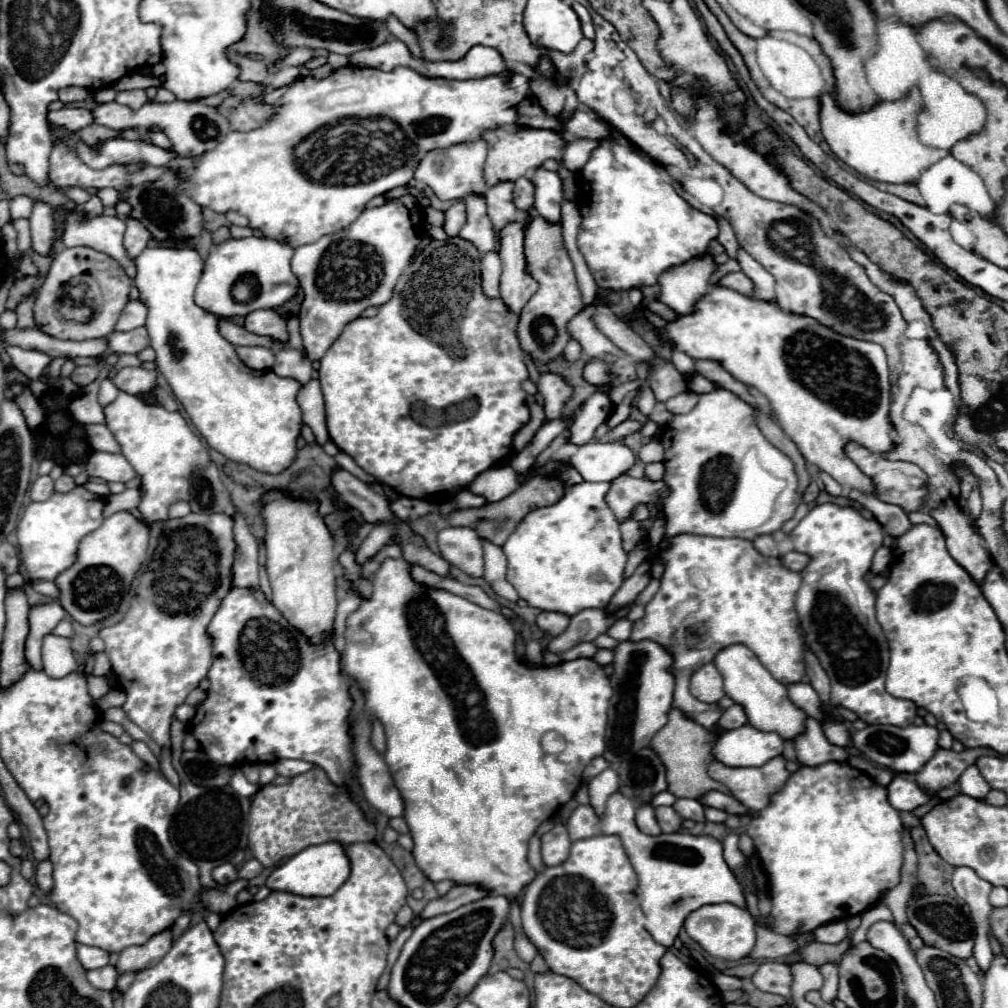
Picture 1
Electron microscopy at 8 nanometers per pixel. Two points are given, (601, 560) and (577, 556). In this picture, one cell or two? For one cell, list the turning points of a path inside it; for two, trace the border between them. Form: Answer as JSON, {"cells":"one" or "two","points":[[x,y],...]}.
{"cells":"one","points":[[588,562]]}

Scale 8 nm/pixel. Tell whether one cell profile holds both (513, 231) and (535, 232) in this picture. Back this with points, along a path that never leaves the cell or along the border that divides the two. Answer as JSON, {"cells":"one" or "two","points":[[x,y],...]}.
{"cells":"two","points":[[521,311],[539,287],[539,283],[528,271],[528,262],[525,254],[525,232],[526,227],[532,222],[531,211]]}

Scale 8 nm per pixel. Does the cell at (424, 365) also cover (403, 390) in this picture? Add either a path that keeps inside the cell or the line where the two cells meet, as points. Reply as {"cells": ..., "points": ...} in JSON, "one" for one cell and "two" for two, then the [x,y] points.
{"cells":"one","points":[[411,376]]}

